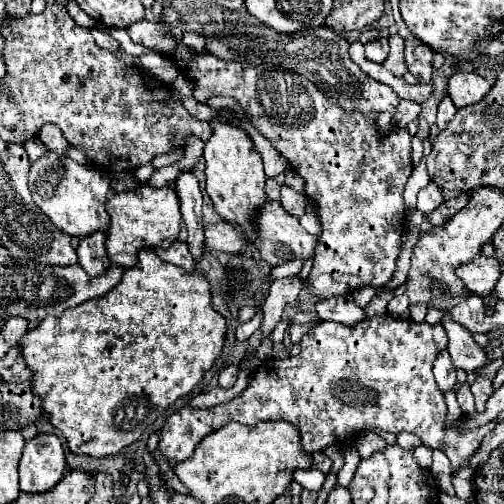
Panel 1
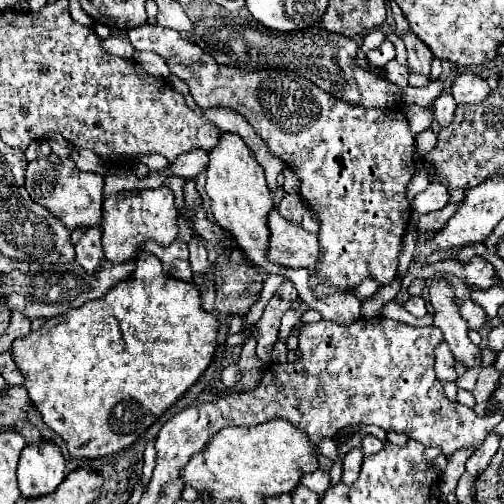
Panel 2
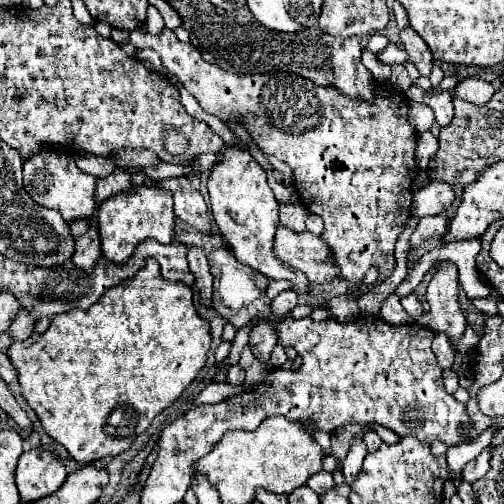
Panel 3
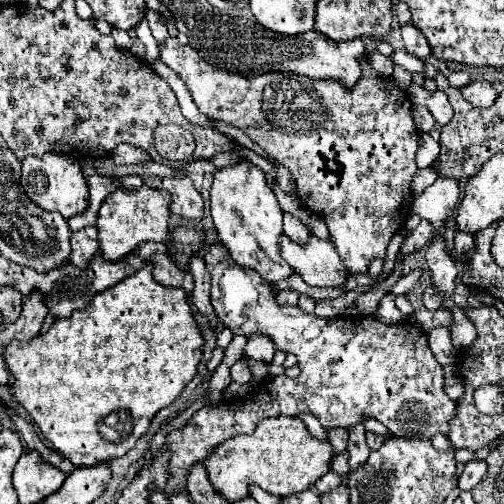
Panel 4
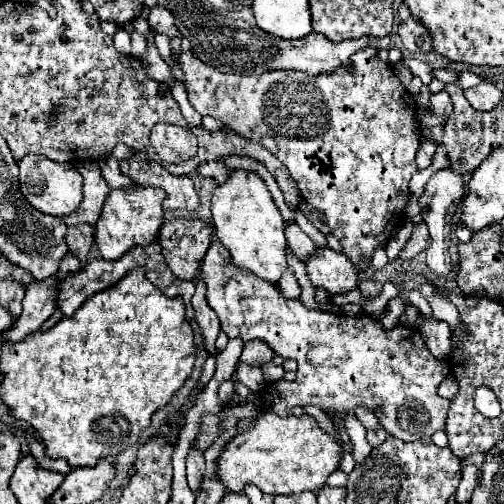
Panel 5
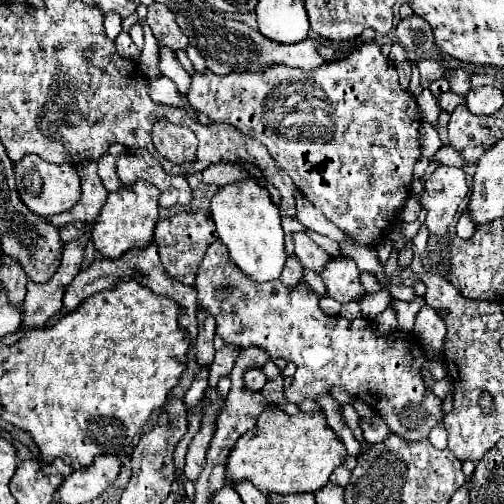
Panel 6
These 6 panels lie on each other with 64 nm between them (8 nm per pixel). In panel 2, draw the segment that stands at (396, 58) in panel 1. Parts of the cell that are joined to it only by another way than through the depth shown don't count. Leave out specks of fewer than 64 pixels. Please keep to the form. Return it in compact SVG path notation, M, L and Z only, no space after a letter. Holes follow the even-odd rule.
M392 60L392 62L388 62L384 68L386 68L386 78L388 78L394 86L398 86L398 88L406 88L406 86L408 86L408 74L410 74L410 70L408 70L406 66L402 66L402 64L398 64L396 60Z

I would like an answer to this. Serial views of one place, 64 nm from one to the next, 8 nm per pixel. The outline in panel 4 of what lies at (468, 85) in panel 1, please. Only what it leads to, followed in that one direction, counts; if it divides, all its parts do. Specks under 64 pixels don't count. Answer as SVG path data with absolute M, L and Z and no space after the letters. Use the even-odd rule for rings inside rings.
M472 82L466 88L462 88L462 96L472 106L478 106L478 108L490 108L494 104L494 100L498 98L498 94L490 82Z

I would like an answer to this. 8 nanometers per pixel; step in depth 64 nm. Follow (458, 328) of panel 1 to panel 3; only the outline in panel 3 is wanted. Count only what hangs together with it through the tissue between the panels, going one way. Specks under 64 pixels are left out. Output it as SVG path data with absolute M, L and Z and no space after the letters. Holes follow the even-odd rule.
M438 262L432 282L428 284L428 312L416 322L424 328L448 334L450 342L458 342L466 328L466 318L458 306L458 268L452 262Z

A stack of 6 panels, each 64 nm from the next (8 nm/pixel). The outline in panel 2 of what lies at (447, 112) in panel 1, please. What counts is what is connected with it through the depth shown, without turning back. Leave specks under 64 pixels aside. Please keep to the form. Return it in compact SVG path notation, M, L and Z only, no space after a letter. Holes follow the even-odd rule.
M444 92L440 94L436 100L434 100L434 118L440 126L448 126L454 118L454 110L456 110L456 102L452 98L450 92Z

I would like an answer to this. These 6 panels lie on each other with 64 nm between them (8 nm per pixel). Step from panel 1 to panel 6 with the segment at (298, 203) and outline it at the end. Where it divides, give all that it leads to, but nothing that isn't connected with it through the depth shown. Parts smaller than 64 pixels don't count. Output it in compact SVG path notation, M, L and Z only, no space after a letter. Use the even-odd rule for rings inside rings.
M294 234L294 246L296 246L296 256L302 262L304 268L314 270L314 272L322 272L326 268L326 264L332 260L314 240L310 240L306 234Z

